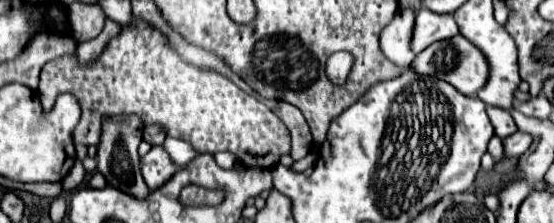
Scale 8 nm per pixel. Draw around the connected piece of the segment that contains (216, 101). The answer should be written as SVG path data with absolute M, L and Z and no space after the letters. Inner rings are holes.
M139 21L135 27L123 27L119 37L115 37L103 55L93 61L91 65L77 65L75 55L65 55L55 61L49 61L41 71L39 83L39 97L43 109L49 111L55 105L57 95L71 93L77 97L81 105L81 121L73 131L75 143L81 145L97 145L101 137L101 119L105 115L139 115L145 125L161 123L167 129L167 135L187 141L197 153L217 153L217 151L231 151L235 153L247 167L273 167L281 155L289 153L291 141L289 131L283 123L269 111L263 103L243 93L237 85L233 85L227 77L215 71L203 71L193 65L183 63L173 49L167 47L165 37Z

